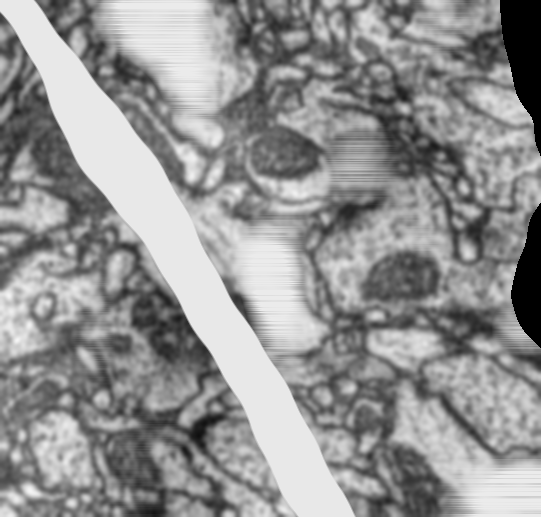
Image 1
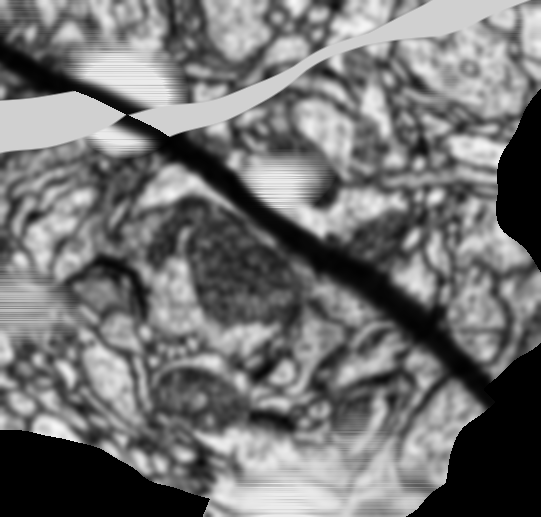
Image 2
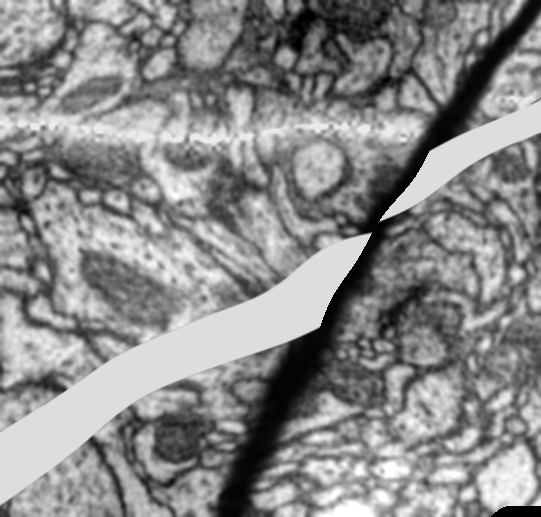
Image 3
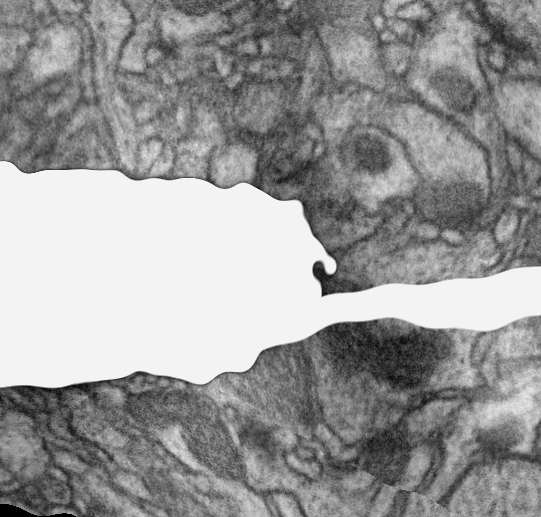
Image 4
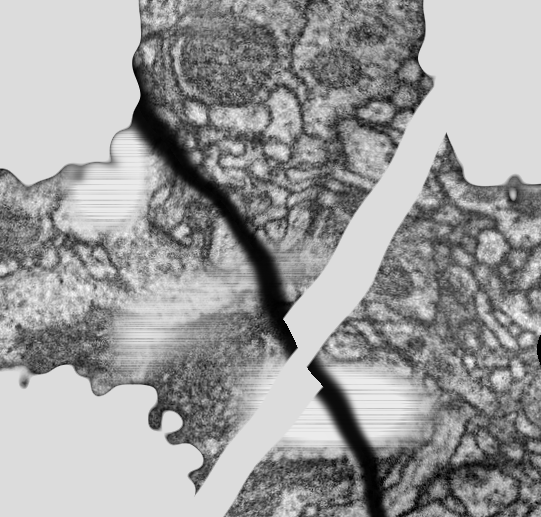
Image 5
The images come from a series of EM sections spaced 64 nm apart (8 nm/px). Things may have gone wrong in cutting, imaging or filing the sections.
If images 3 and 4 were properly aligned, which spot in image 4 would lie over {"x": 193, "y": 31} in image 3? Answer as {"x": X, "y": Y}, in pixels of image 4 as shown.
{"x": 365, "y": 30}

